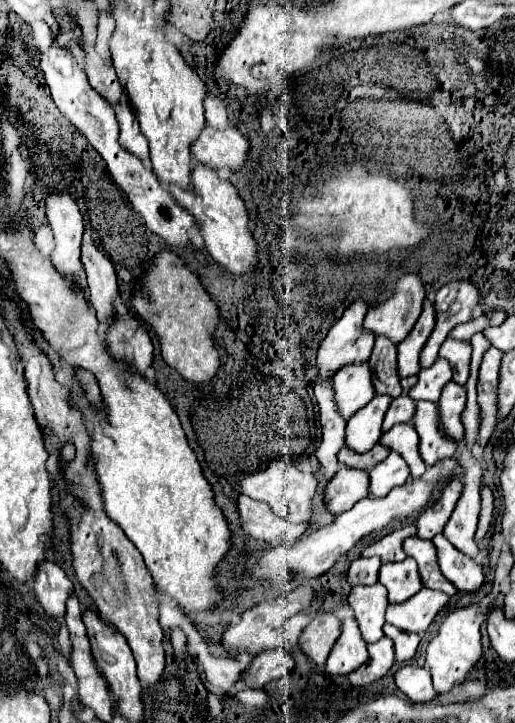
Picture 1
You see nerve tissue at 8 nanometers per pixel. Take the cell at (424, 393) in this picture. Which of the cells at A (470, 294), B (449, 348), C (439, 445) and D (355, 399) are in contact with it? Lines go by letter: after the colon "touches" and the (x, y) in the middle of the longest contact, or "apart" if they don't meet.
A: touches (430, 364)
B: touches (450, 363)
C: touches (427, 400)
D: apart

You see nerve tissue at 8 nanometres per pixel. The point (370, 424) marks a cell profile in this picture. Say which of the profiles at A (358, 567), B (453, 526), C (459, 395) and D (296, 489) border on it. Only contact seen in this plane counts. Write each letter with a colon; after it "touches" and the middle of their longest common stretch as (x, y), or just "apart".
A: apart
B: apart
C: apart
D: apart

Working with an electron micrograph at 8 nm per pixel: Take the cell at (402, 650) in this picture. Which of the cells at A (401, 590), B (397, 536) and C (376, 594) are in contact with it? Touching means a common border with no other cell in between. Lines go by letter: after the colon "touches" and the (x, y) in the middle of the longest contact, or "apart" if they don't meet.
A: apart
B: apart
C: touches (383, 629)

